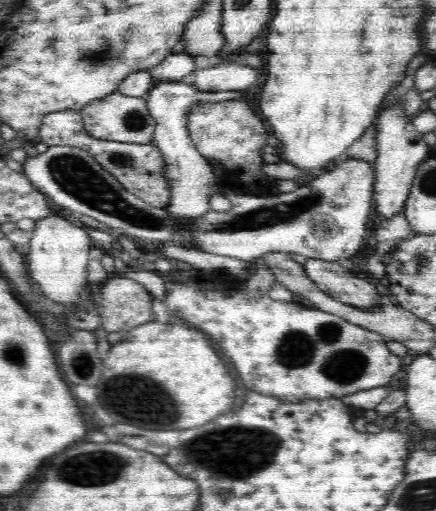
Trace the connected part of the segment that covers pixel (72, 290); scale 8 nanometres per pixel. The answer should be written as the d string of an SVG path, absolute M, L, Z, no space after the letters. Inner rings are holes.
M50 215L37 220L32 232L30 251L27 254L27 269L31 281L35 281L39 290L52 303L74 305L80 301L80 293L88 281L88 260L92 238L84 226L72 223L71 218Z

